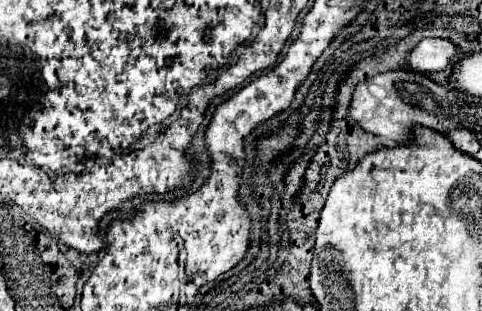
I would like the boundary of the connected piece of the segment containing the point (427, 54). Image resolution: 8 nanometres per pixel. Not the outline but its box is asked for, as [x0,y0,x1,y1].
[410,39,460,71]

